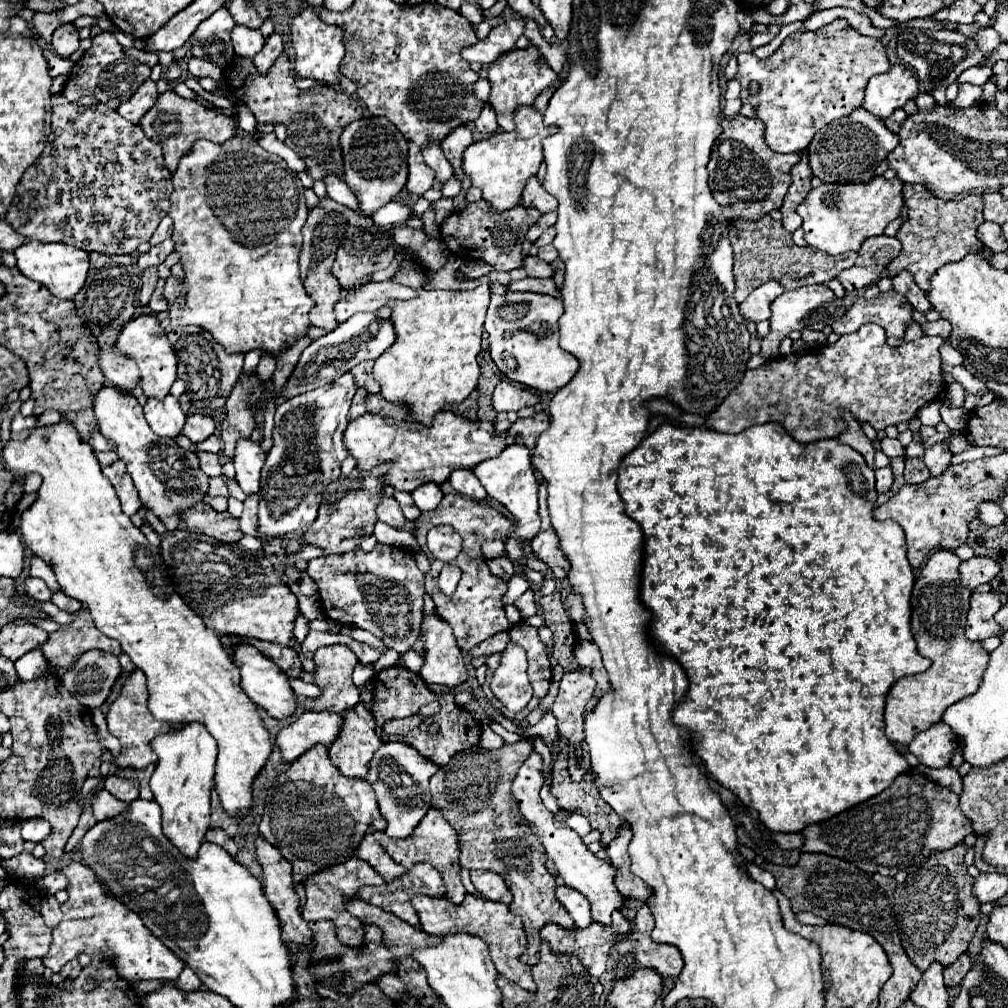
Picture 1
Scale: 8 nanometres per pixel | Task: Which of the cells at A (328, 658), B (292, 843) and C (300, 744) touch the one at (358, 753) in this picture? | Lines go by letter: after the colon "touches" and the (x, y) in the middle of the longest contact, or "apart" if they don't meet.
A: touches (352, 707)
B: touches (339, 769)
C: touches (339, 730)

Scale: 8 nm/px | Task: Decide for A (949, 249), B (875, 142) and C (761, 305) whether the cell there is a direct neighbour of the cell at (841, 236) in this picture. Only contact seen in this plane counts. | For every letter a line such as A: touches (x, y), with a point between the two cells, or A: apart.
A: touches (904, 200)
B: touches (850, 182)
C: apart

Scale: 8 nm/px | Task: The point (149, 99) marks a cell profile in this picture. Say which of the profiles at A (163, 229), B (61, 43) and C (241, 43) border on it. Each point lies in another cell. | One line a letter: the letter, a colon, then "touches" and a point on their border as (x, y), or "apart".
A: apart
B: apart
C: apart

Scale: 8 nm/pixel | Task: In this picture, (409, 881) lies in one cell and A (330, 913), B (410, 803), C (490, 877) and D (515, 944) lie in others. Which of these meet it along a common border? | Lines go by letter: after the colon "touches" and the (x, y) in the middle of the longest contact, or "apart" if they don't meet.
A: touches (370, 885)
B: apart
C: apart
D: touches (414, 906)

